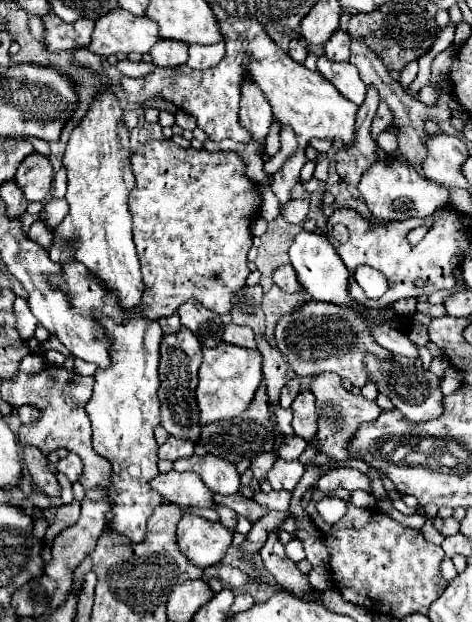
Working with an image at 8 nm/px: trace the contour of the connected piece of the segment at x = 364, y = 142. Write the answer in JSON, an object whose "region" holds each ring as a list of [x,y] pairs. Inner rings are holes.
{"region":[[[373,85],[367,87],[365,101],[359,107],[357,113],[357,137],[353,147],[343,147],[337,151],[337,173],[343,181],[357,185],[359,179],[367,173],[367,169],[373,167],[373,163],[379,161],[377,155],[377,141],[371,139],[369,127],[373,121],[373,115],[379,105],[379,93],[373,89]]]}

